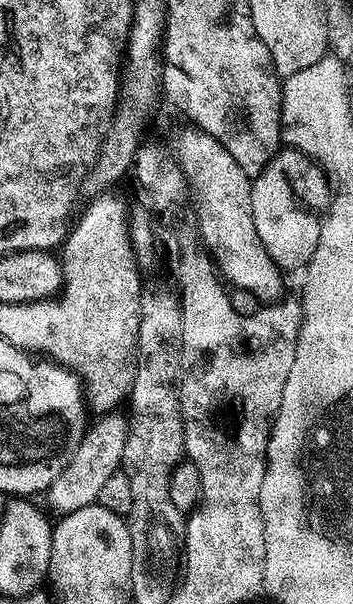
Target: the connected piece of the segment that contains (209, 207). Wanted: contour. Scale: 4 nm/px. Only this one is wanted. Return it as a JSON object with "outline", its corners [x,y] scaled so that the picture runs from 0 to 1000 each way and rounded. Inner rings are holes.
{"outline":[[[524,209],[493,232],[490,257],[527,286],[535,310],[561,323],[561,371],[555,382],[567,404],[606,432],[626,462],[643,472],[666,470],[686,483],[711,483],[739,500],[785,500],[802,495],[802,445],[785,444],[759,427],[737,394],[725,387],[725,368],[714,368],[711,293],[572,212]]]}

